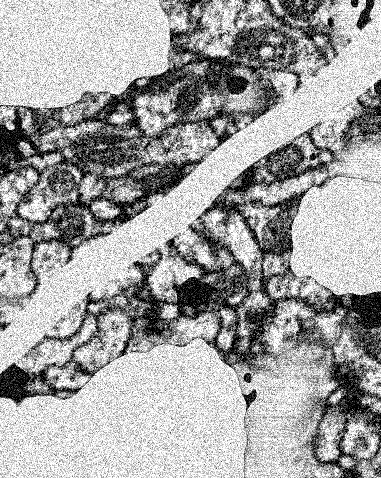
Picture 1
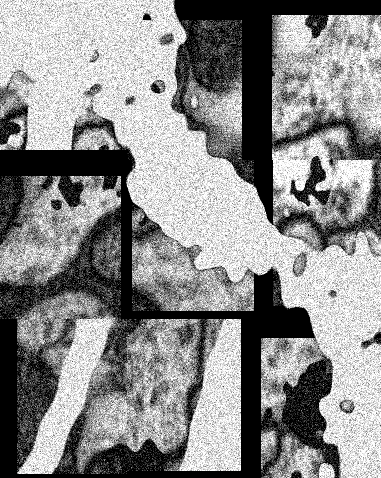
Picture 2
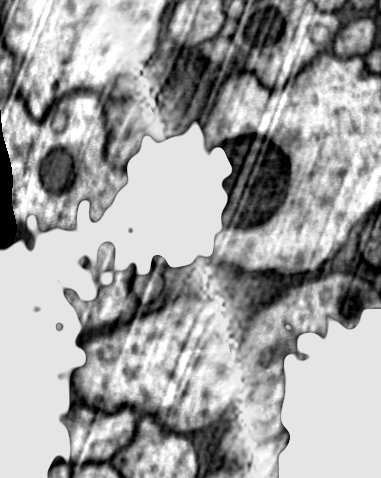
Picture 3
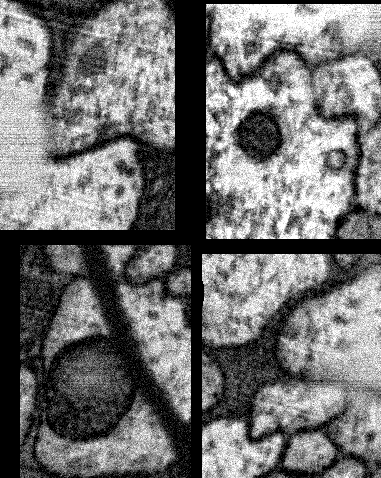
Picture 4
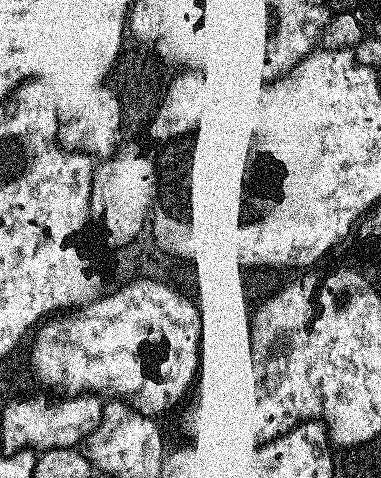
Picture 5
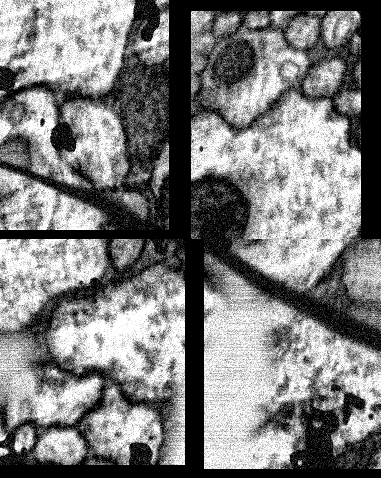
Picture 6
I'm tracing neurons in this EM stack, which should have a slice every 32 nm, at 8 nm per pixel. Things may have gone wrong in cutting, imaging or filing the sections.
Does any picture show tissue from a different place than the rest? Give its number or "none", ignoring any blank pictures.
1

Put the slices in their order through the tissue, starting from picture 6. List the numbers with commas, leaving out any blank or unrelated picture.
6, 3, 5, 2, 4

